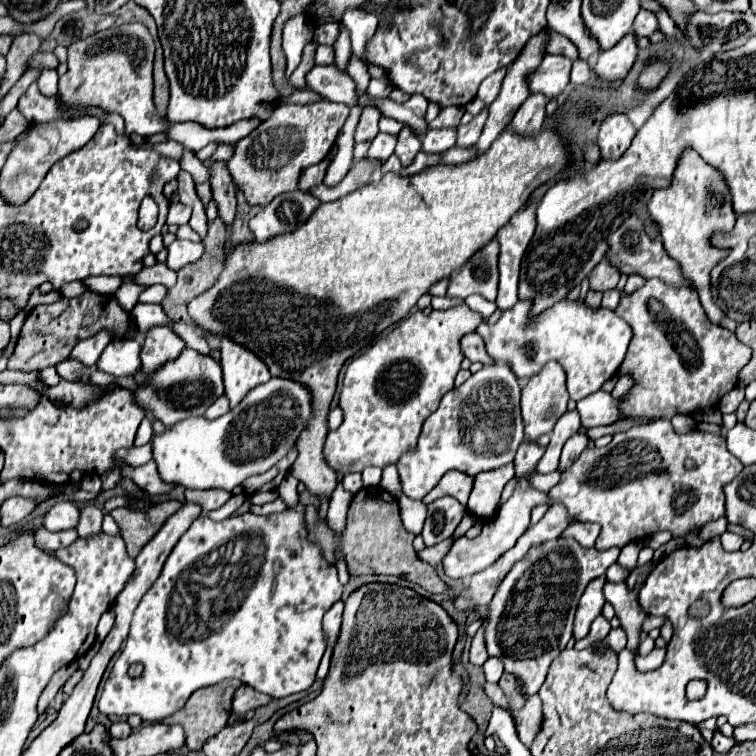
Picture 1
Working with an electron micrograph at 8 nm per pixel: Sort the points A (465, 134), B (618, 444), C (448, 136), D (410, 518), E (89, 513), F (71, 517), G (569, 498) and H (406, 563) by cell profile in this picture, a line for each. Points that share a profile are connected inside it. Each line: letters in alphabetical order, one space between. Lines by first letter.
A
B G
C
D
E
F
H

